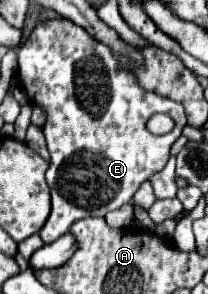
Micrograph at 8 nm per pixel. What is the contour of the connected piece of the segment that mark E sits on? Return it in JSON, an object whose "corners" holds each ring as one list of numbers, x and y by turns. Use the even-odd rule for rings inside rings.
{"corners":[[64,17,44,19,36,23,26,43,18,51,18,77,32,103,40,105,48,115,42,129,50,151,46,181,52,195,52,213,40,231,44,243,56,241,72,227,72,223,76,223,76,219,106,215,108,211,130,203,138,187,154,173,164,169,170,159,172,143,182,135,182,129,186,127,186,115,180,103,140,89,136,79,128,75,128,71,122,71,122,67,114,61,112,51,104,43,84,31,84,27],[156,113,166,113,176,121,172,133,152,135,148,131,146,123]]}

